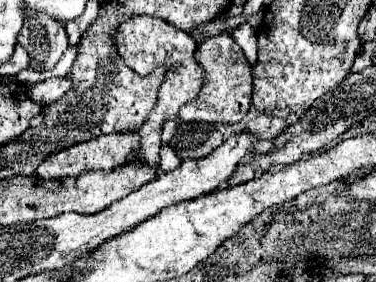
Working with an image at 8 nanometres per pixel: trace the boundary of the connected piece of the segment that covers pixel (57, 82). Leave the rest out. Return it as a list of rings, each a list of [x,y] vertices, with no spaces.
[[[52,77],[52,79],[46,79],[42,83],[30,85],[26,91],[34,103],[38,103],[40,107],[46,107],[46,105],[58,101],[64,93],[68,93],[70,87],[71,82],[68,77]]]

